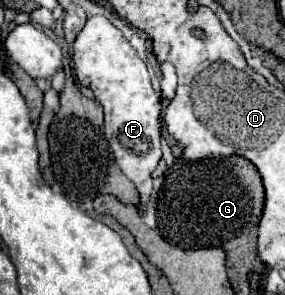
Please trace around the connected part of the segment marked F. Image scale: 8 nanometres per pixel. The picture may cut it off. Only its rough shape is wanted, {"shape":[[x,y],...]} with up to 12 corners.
{"shape":[[105,16],[73,42],[79,84],[145,204],[161,160],[161,102]]}

